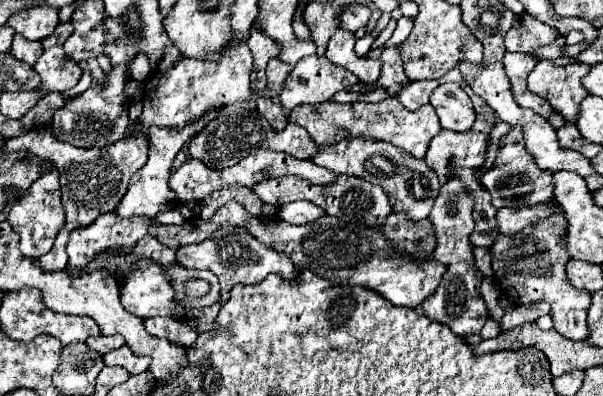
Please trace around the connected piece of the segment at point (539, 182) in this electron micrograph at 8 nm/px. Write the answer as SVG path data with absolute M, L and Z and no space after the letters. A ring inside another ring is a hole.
M516 127L516 133L508 133L502 141L500 153L496 157L496 167L492 167L492 171L486 171L480 177L480 183L490 191L492 195L492 205L496 209L500 207L524 207L528 205L538 205L538 203L546 203L552 199L554 195L554 183L552 183L552 171L542 171L538 169L538 165L534 163L532 155L526 151L524 145L524 135L522 129ZM502 179L518 179L516 183L508 185L508 181L502 183Z

